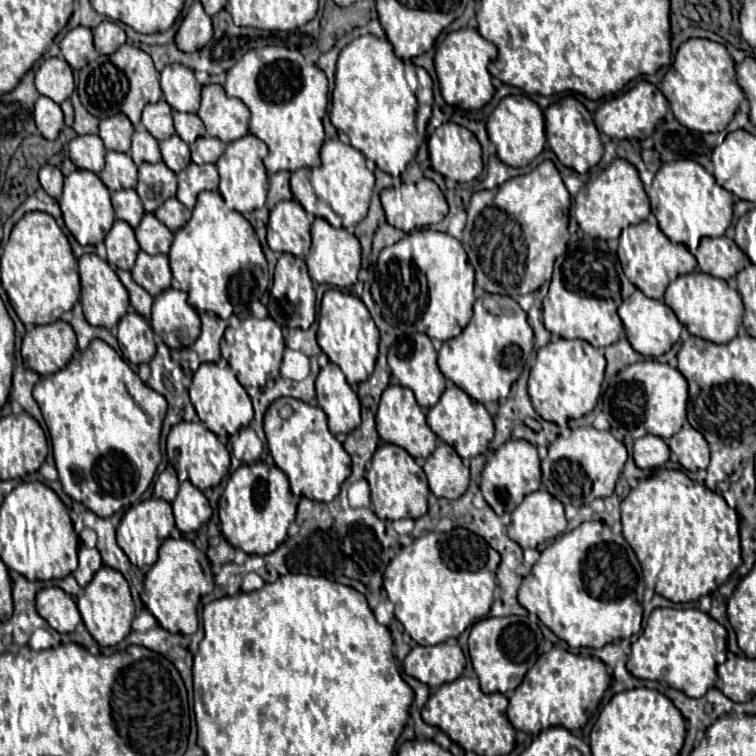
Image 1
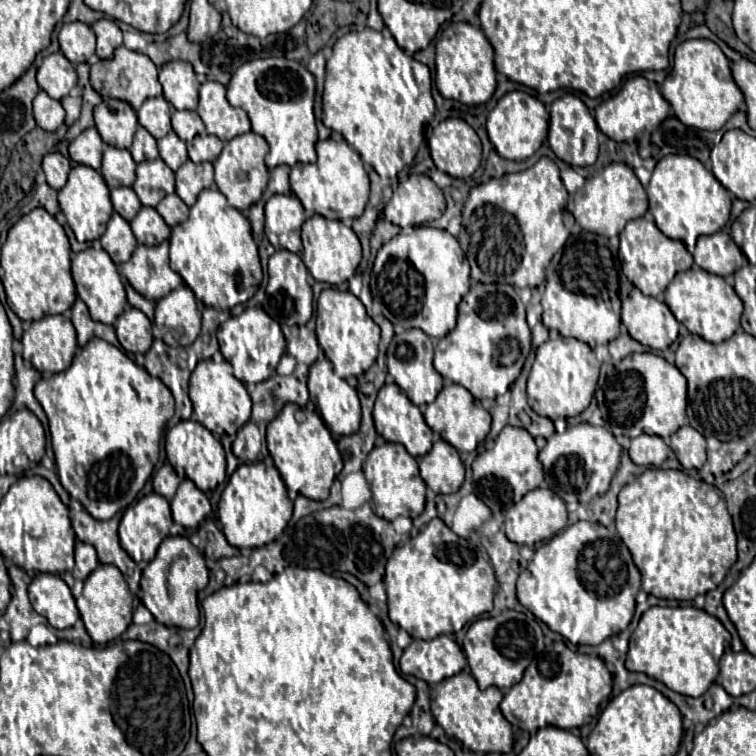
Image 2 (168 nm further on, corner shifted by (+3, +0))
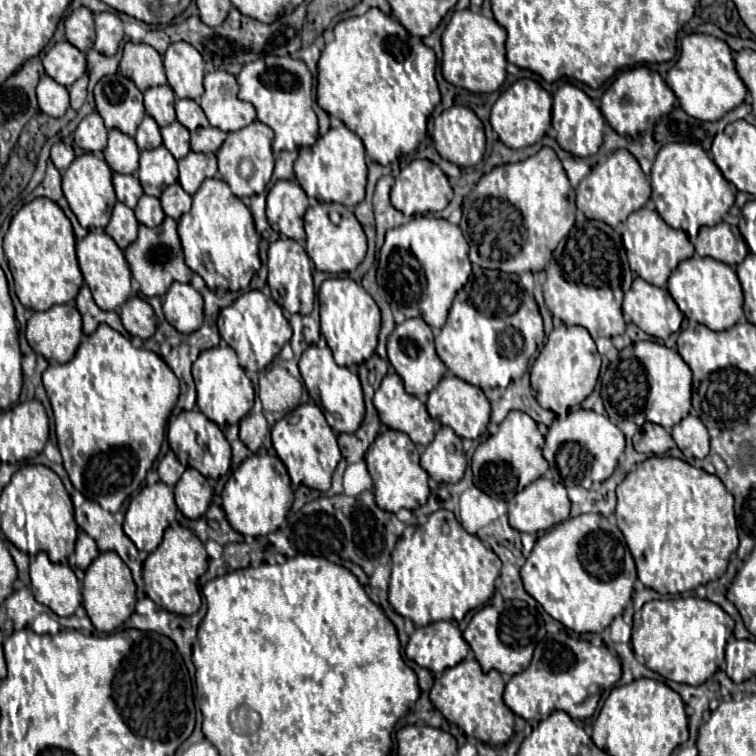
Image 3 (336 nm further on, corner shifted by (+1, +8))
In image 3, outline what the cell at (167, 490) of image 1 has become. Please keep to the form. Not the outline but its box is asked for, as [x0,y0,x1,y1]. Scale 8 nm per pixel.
[157,452,185,486]

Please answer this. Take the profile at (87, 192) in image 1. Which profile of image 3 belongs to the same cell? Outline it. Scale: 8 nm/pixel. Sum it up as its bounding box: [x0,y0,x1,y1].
[63,154,117,228]

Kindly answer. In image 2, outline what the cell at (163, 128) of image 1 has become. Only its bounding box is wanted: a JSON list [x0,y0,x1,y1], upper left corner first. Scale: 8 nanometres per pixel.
[137,96,171,138]

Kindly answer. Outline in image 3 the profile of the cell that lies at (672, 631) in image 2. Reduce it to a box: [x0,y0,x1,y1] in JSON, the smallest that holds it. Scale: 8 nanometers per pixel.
[631,596,734,686]

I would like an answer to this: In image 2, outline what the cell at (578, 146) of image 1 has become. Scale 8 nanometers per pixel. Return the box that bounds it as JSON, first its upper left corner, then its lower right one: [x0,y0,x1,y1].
[549,94,599,166]

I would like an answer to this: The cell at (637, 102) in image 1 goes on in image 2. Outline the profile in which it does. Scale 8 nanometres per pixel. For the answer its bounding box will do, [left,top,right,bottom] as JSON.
[595,76,669,143]

